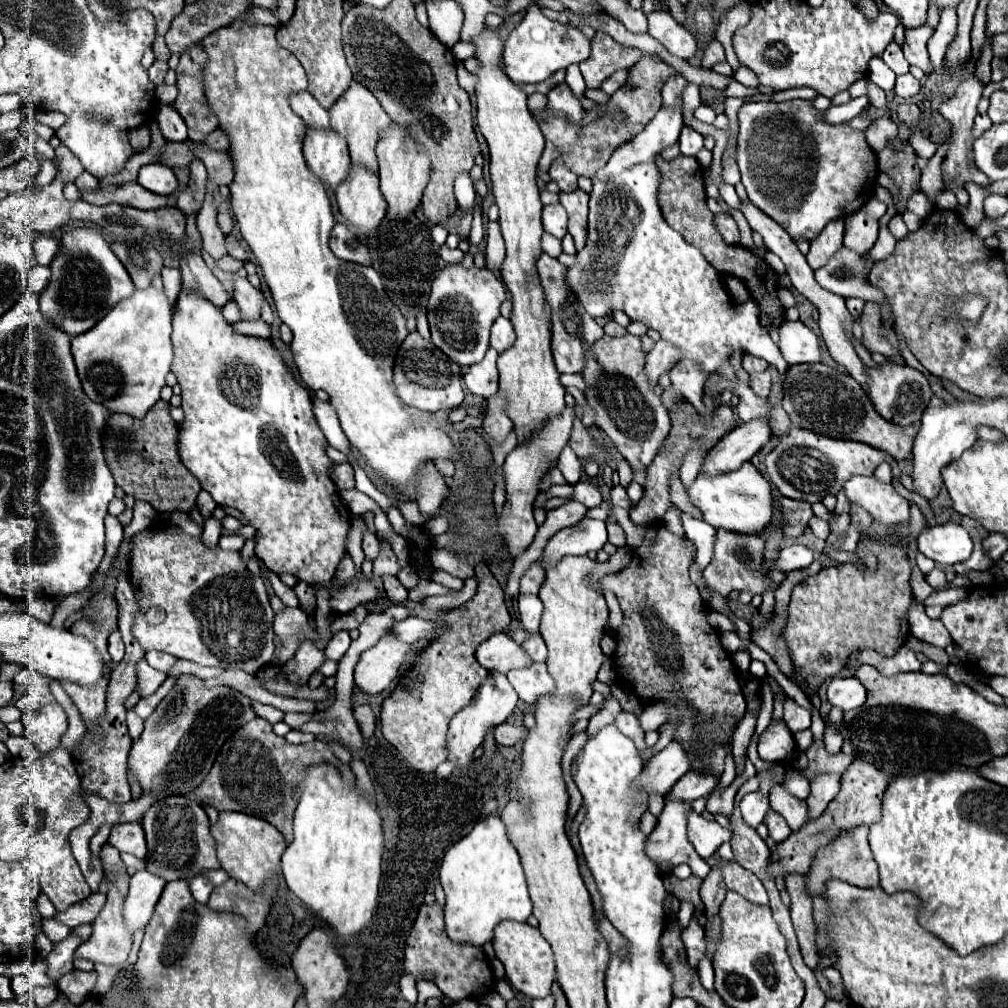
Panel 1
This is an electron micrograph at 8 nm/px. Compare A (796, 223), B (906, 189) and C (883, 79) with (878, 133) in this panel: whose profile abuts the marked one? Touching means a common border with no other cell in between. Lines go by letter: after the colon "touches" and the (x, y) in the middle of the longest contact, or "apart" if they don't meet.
A: touches (868, 143)
B: touches (887, 144)
C: apart

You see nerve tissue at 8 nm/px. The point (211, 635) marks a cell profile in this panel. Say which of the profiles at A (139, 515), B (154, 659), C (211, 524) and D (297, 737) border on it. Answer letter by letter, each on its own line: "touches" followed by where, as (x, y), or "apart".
A: touches (145, 530)
B: touches (163, 652)
C: touches (206, 543)
D: apart

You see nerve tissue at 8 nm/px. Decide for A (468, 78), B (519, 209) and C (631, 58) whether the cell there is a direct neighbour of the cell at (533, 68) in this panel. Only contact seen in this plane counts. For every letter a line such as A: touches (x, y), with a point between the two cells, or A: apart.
A: apart
B: touches (504, 69)
C: touches (589, 53)

